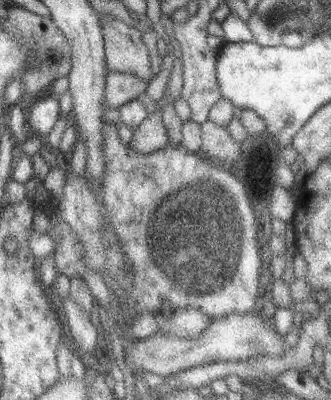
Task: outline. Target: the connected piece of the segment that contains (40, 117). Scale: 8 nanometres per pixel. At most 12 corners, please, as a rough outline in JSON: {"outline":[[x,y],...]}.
{"outline":[[52,94],[25,106],[25,120],[37,136],[47,135],[58,116]]}

